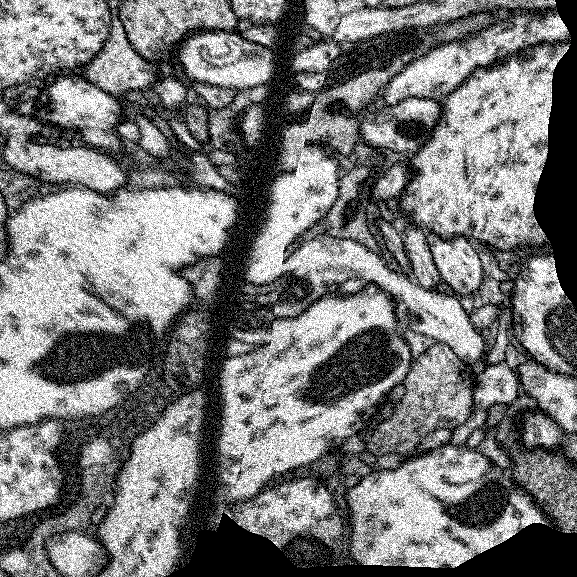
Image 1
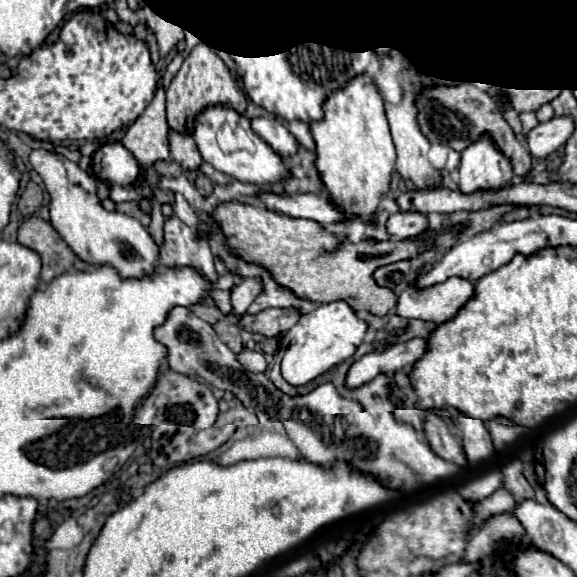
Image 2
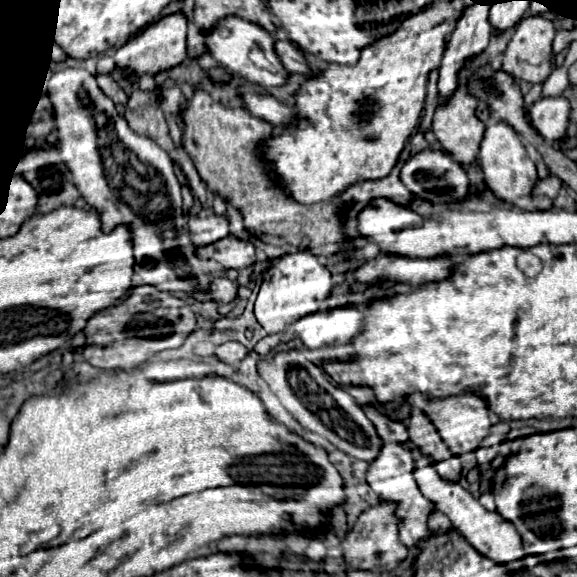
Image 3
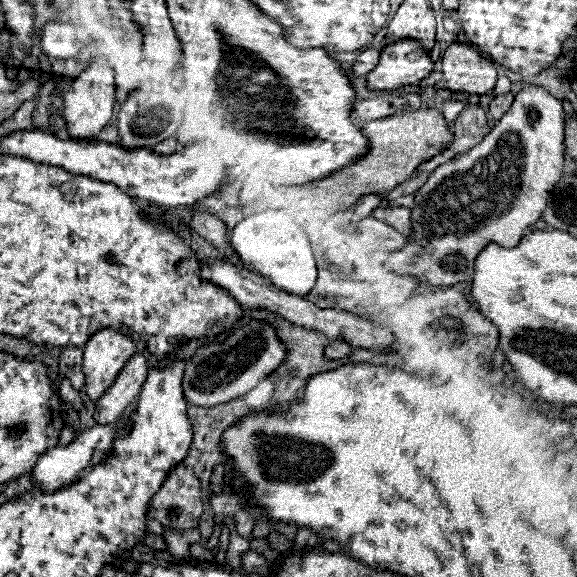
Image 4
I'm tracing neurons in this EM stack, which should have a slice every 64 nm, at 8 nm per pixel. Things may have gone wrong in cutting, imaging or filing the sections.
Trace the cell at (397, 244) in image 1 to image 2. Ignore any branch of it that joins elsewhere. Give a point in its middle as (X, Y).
(448, 448)

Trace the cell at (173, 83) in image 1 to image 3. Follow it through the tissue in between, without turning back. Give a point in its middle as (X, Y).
(196, 38)

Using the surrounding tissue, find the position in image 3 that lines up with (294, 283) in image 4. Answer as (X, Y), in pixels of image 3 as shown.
(268, 321)

